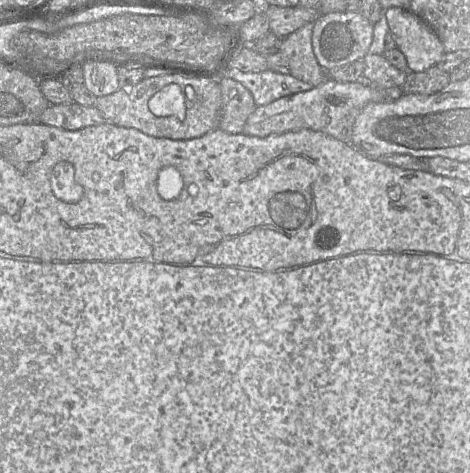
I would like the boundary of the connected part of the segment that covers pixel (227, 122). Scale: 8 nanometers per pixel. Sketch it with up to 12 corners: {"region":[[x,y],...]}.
{"region":[[231,78],[218,79],[217,128],[238,134],[256,108],[250,91]]}

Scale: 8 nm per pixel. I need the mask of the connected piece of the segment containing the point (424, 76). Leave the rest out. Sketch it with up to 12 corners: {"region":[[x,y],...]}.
{"region":[[436,65],[409,72],[402,94],[435,94],[451,82]]}

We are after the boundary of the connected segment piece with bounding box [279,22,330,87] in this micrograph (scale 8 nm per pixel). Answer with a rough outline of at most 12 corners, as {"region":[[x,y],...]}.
{"region":[[314,22],[282,39],[290,75],[316,87],[330,78],[313,52]]}

